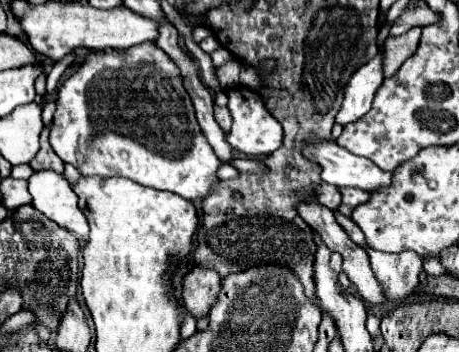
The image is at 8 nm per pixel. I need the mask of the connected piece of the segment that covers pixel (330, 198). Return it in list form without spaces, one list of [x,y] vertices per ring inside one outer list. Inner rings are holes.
[[[321,183],[317,191],[319,191],[319,201],[321,201],[321,205],[325,205],[325,207],[329,207],[329,209],[333,209],[333,211],[341,205],[341,191],[339,191],[337,187],[333,187],[333,185],[329,185],[329,183]]]

